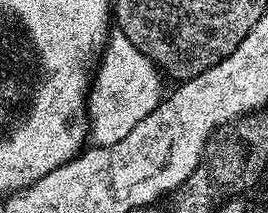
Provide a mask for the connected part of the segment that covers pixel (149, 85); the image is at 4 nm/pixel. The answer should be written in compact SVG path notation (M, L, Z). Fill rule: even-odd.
M119 32L108 35L101 56L101 67L87 90L87 134L93 146L110 146L123 140L143 116L151 116L163 97L163 78L153 62Z

